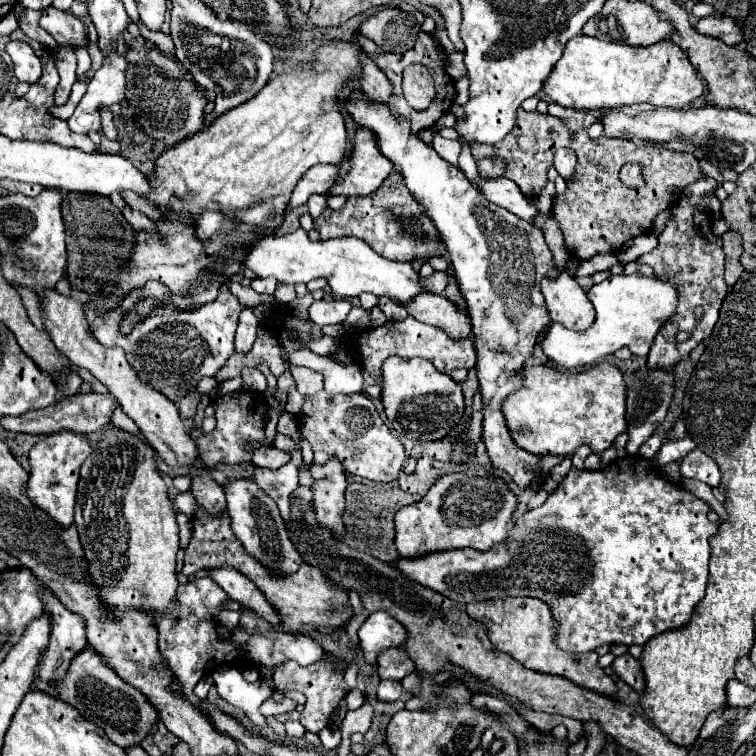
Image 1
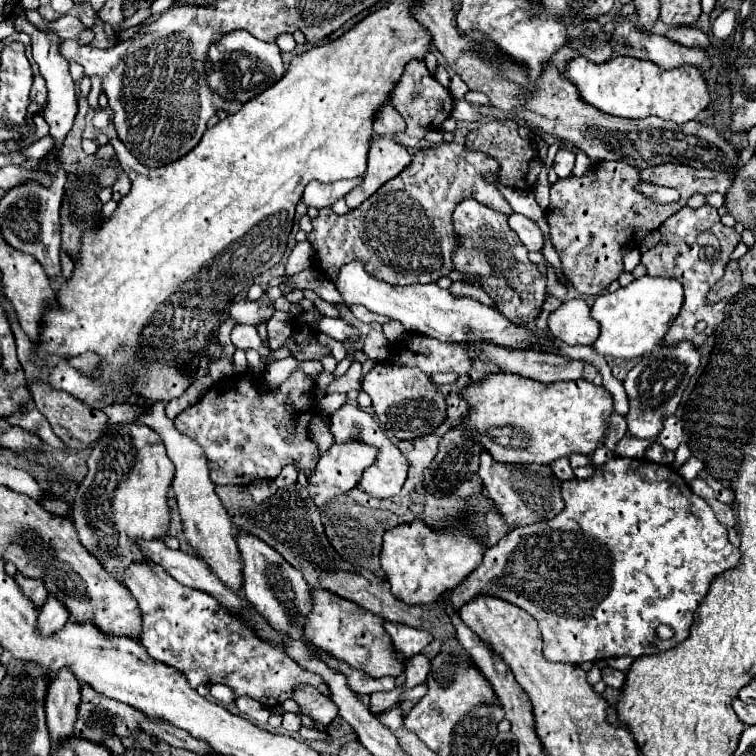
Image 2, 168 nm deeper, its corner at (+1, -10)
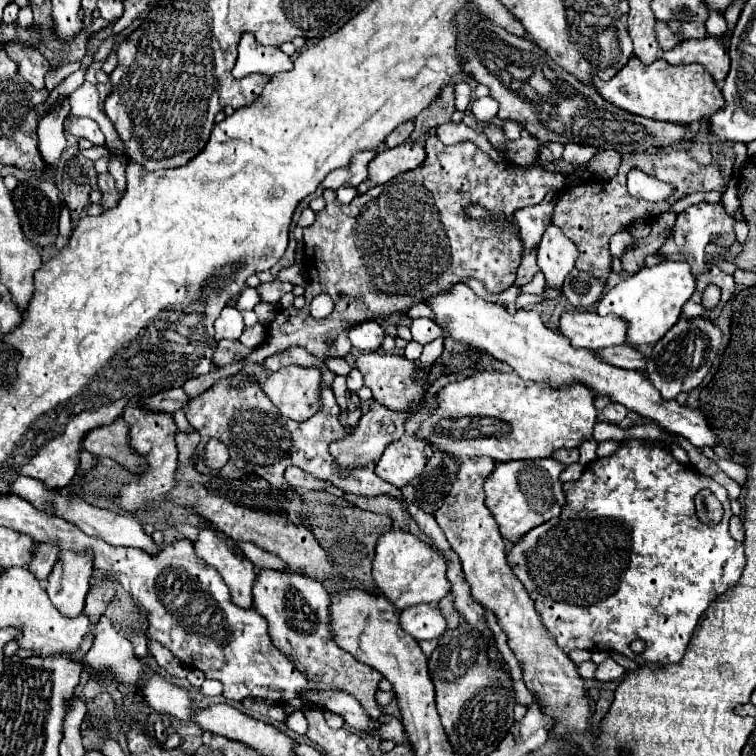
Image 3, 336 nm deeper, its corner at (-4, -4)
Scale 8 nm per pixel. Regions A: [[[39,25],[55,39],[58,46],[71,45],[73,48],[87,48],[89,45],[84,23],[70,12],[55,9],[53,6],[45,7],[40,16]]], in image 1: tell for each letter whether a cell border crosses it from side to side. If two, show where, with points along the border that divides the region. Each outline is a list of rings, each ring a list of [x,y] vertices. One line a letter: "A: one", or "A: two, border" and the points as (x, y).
A: one

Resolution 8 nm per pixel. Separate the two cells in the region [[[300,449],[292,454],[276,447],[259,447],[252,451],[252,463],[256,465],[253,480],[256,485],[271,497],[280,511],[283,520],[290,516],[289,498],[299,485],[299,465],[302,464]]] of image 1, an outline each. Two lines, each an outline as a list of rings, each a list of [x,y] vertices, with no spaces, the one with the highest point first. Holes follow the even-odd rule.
[[[259,447],[252,451],[252,463],[256,468],[267,468],[270,470],[280,469],[292,460],[291,454],[281,451],[276,447]]]
[[[300,449],[293,451],[292,460],[280,469],[270,470],[257,468],[253,474],[256,485],[271,497],[280,511],[283,520],[288,521],[290,516],[289,498],[299,485],[299,465],[302,464],[302,453]]]

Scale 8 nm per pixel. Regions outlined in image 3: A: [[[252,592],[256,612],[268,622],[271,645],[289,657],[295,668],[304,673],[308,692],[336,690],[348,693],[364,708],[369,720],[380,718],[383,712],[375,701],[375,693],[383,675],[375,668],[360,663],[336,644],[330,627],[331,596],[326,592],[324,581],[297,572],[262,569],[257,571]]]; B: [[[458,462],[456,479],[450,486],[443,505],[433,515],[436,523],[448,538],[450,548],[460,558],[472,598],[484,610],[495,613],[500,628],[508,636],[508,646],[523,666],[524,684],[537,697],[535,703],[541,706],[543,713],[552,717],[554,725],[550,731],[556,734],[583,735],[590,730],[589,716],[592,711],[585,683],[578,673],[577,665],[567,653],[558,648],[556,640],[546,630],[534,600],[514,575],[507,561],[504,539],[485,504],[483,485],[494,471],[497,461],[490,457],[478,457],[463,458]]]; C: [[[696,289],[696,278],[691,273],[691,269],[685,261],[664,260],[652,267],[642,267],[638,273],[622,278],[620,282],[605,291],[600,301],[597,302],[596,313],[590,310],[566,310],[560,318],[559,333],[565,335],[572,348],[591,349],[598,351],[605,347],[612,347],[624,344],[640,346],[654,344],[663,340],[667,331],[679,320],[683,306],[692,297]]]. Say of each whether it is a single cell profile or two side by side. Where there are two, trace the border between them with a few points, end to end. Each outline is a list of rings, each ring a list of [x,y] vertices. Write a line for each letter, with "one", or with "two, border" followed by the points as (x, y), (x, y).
A: one
B: one
C: two, border (597, 312), (602, 314), (614, 313), (627, 323), (627, 343)

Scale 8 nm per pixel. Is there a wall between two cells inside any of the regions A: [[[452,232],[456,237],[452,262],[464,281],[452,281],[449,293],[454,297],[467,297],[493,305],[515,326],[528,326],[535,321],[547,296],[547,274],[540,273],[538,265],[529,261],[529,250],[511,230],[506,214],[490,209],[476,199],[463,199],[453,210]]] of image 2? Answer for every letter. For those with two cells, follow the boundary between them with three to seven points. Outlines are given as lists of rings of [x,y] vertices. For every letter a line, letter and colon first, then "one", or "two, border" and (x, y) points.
A: two, border (463, 282), (478, 286), (493, 304)

